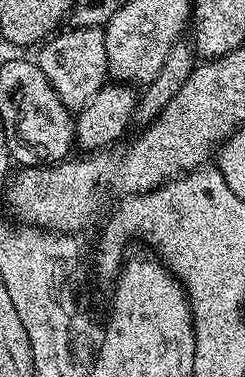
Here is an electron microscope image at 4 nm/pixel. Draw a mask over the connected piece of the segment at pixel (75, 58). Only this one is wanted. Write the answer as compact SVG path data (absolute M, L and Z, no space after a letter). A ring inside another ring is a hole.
M73 26L69 30L69 32L60 31L58 34L52 35L38 49L40 52L39 56L37 55L37 63L45 74L45 78L49 78L49 86L53 86L57 98L66 106L68 112L75 114L90 102L93 94L97 94L97 90L101 90L109 73L103 28Z

